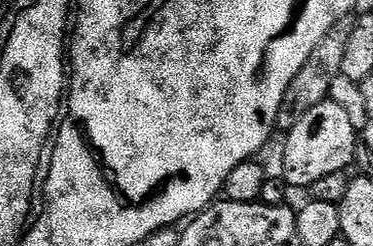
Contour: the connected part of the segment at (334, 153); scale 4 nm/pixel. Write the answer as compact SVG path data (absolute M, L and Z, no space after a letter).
M329 98L322 100L320 104L313 106L313 110L309 110L309 114L305 114L305 118L297 122L297 126L293 126L290 132L286 133L282 179L292 189L295 187L306 190L310 184L329 174L347 172L355 164L356 139L357 124L350 114L337 106L337 102Z

